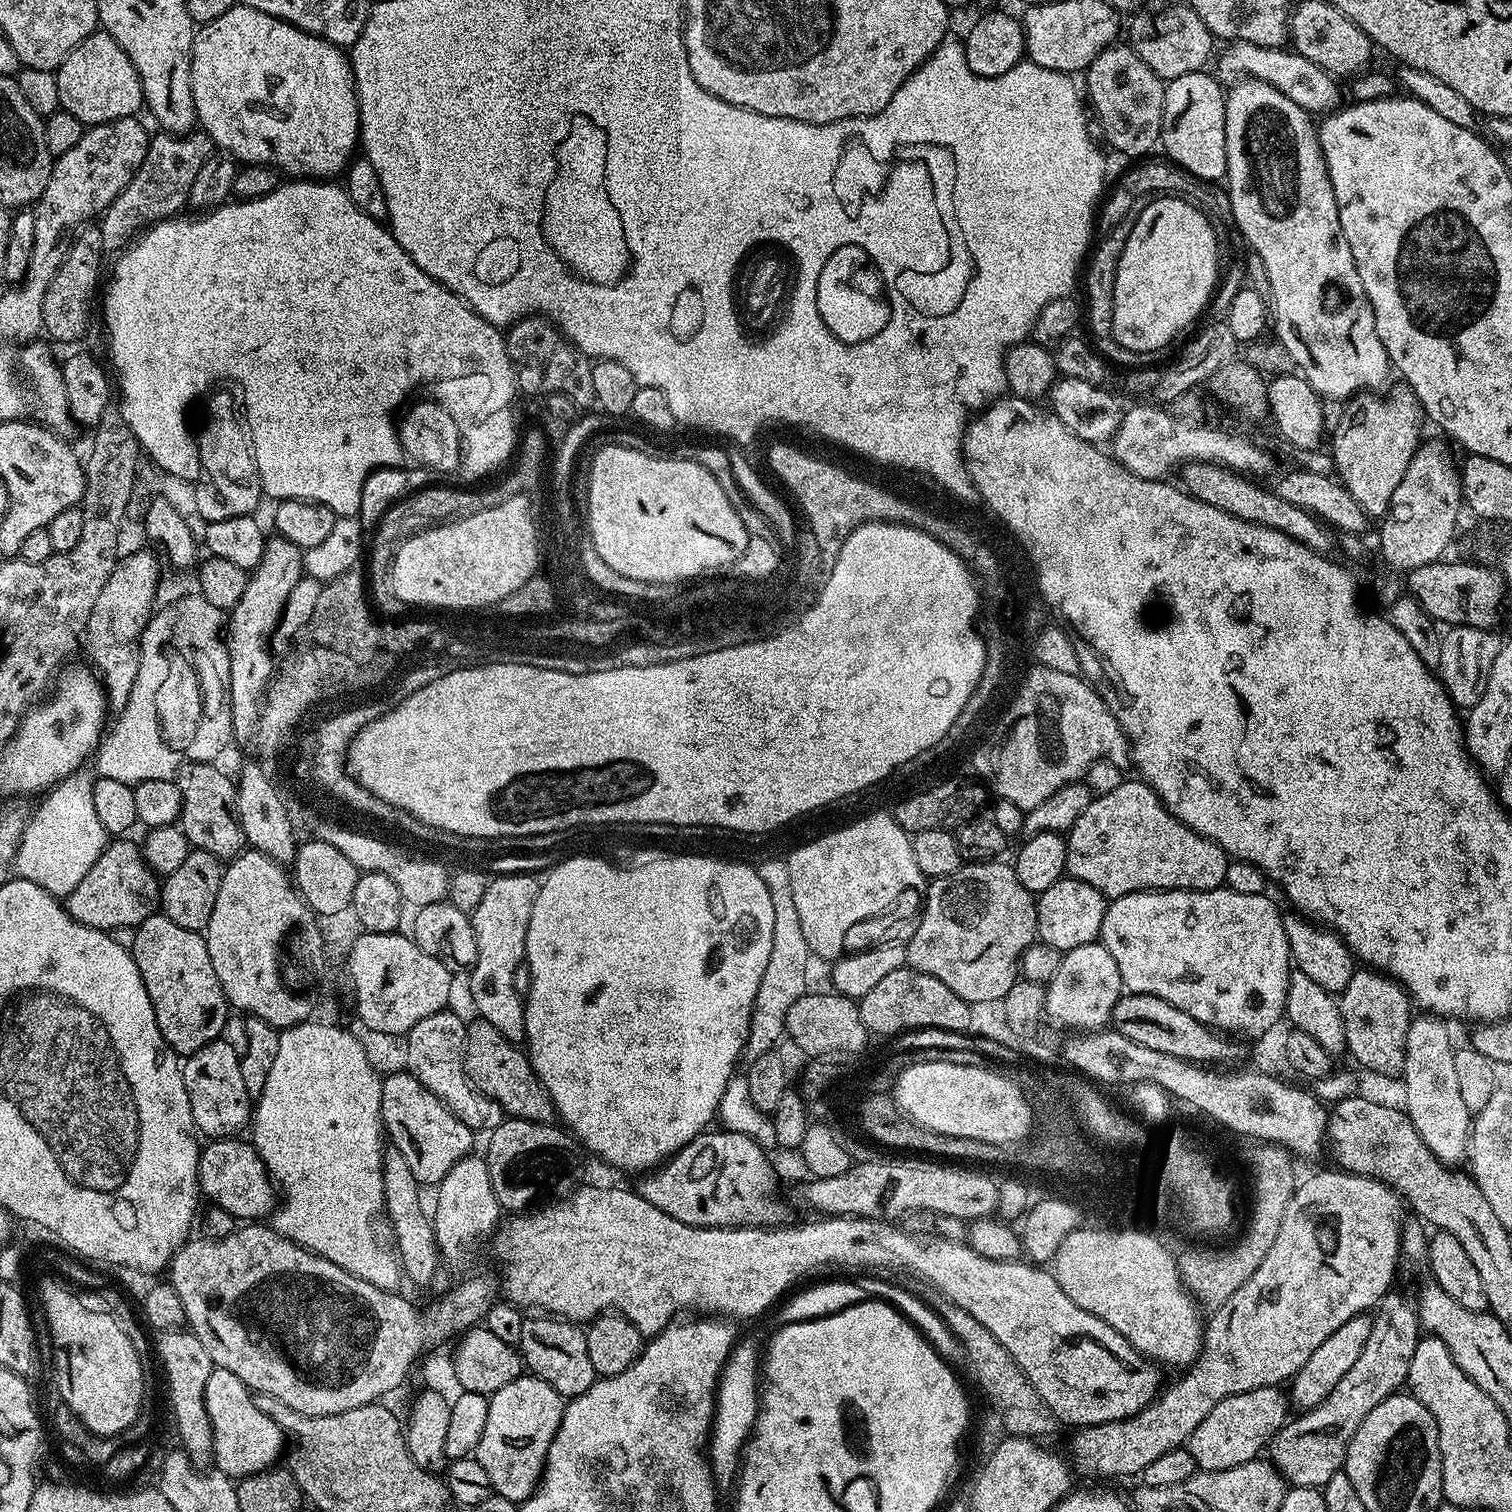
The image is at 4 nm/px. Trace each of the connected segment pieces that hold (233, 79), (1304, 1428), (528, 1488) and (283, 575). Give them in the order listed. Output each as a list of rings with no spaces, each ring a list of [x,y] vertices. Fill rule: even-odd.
[[[242,2],[233,3],[232,8],[223,12],[218,18],[209,20],[207,24],[199,25],[196,37],[192,43],[192,89],[194,90],[194,106],[196,107],[196,118],[199,127],[211,138],[213,145],[221,153],[231,156],[237,162],[243,162],[244,164],[271,164],[273,168],[279,170],[281,173],[287,174],[289,172],[289,177],[292,178],[336,178],[345,171],[346,165],[353,159],[354,153],[352,151],[355,148],[357,151],[360,138],[360,111],[358,110],[358,98],[356,97],[356,80],[352,76],[352,65],[349,57],[346,55],[345,49],[336,47],[335,44],[332,44],[329,40],[324,40],[320,36],[304,32],[301,28],[293,26],[293,24],[287,24],[286,21],[279,20],[277,16],[262,14],[262,10],[254,10]]]
[[[1399,1290],[1386,1293],[1372,1316],[1370,1338],[1366,1338],[1366,1346],[1362,1346],[1362,1355],[1350,1370],[1346,1370],[1338,1386],[1330,1390],[1330,1398],[1301,1411],[1297,1420],[1289,1419],[1270,1441],[1271,1463],[1291,1487],[1323,1489],[1324,1484],[1343,1469],[1348,1444],[1358,1426],[1362,1426],[1362,1418],[1366,1418],[1378,1402],[1405,1387],[1410,1358],[1414,1358],[1414,1350],[1421,1338],[1420,1313],[1413,1297],[1411,1300],[1403,1296]]]
[[[521,1374],[517,1380],[502,1386],[502,1390],[488,1397],[486,1430],[482,1430],[482,1442],[478,1442],[474,1459],[486,1469],[495,1495],[523,1502],[536,1491],[540,1477],[544,1474],[544,1463],[548,1461],[550,1442],[562,1422],[565,1403],[565,1397],[560,1396],[554,1386],[531,1374]]]
[[[276,534],[265,543],[264,553],[256,568],[251,569],[246,590],[242,590],[242,598],[230,610],[230,619],[226,624],[226,643],[230,658],[230,686],[228,697],[232,699],[232,735],[238,741],[251,741],[257,734],[260,706],[262,704],[262,690],[264,677],[268,674],[268,656],[265,649],[273,643],[274,628],[280,625],[280,615],[286,606],[286,598],[290,598],[290,590],[298,586],[301,576],[304,575],[304,553],[294,542],[285,536]]]

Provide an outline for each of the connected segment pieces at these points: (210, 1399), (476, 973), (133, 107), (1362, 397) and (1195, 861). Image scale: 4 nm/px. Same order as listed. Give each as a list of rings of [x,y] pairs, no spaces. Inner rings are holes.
[[[213,1367],[210,1378],[206,1378],[204,1401],[212,1423],[214,1468],[215,1471],[223,1472],[229,1478],[252,1476],[256,1472],[262,1472],[266,1468],[273,1467],[279,1461],[276,1459],[279,1458],[280,1451],[284,1448],[284,1440],[286,1444],[284,1429],[274,1422],[274,1418],[262,1414],[262,1410],[258,1410],[258,1406],[254,1406],[252,1397],[253,1393],[250,1389],[237,1376],[230,1374],[230,1370]]]
[[[532,874],[497,875],[489,879],[486,890],[478,902],[478,906],[471,912],[474,938],[478,942],[478,958],[472,963],[468,980],[468,992],[472,995],[472,1004],[476,1007],[475,1015],[481,1020],[490,1022],[502,1038],[511,1044],[520,1044],[524,1040],[524,1000],[515,990],[518,983],[516,971],[521,971],[525,963],[524,947],[526,946],[526,930],[530,926],[530,910],[534,910],[536,895],[540,889],[536,876]]]
[[[103,30],[91,32],[80,45],[74,50],[70,50],[70,54],[60,63],[55,73],[61,109],[74,114],[74,118],[78,118],[86,126],[136,116],[139,108],[145,107],[144,91],[142,82],[138,78],[138,70],[134,70],[130,58],[122,50],[122,46],[118,46],[118,42],[114,42],[114,38],[110,38],[110,34]]]
[[[1399,387],[1394,389],[1389,396],[1380,396],[1384,394],[1377,394],[1375,391],[1369,390],[1351,397],[1344,405],[1342,422],[1338,422],[1338,426],[1331,429],[1330,432],[1332,460],[1336,463],[1335,475],[1344,488],[1350,492],[1354,502],[1358,502],[1361,513],[1368,515],[1369,512],[1376,518],[1383,517],[1389,506],[1392,505],[1394,490],[1398,490],[1398,482],[1402,482],[1402,478],[1406,475],[1406,466],[1410,466],[1417,448],[1422,443],[1420,400],[1412,393],[1411,388]]]
[[[1125,778],[1122,786],[1110,790],[1110,794],[1096,796],[1082,810],[1078,822],[1066,833],[1066,872],[1075,880],[1094,886],[1105,898],[1125,896],[1131,892],[1149,890],[1179,890],[1181,892],[1205,892],[1224,884],[1230,863],[1227,852],[1220,845],[1202,834],[1190,830],[1168,807],[1160,801],[1160,795],[1139,778]]]

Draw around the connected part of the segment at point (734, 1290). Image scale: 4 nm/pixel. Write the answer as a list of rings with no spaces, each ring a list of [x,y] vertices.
[[[588,1184],[585,1188],[583,1186],[577,1187],[571,1194],[565,1195],[560,1199],[564,1200],[558,1201],[557,1204],[545,1203],[543,1206],[540,1206],[545,1206],[545,1208],[537,1207],[535,1210],[528,1210],[523,1214],[513,1215],[509,1219],[512,1221],[509,1224],[507,1222],[501,1223],[498,1231],[491,1237],[492,1252],[504,1263],[502,1288],[503,1291],[504,1288],[508,1291],[508,1296],[506,1296],[507,1303],[515,1304],[521,1310],[527,1310],[527,1308],[532,1308],[528,1310],[543,1310],[545,1313],[561,1320],[573,1322],[591,1322],[601,1314],[613,1312],[625,1316],[640,1331],[641,1337],[651,1338],[657,1336],[662,1329],[667,1328],[669,1324],[679,1317],[676,1315],[679,1312],[686,1311],[687,1308],[701,1308],[704,1311],[701,1313],[719,1314],[724,1318],[733,1318],[732,1316],[760,1316],[795,1280],[800,1280],[803,1276],[808,1276],[811,1272],[816,1272],[819,1268],[826,1267],[827,1264],[841,1264],[844,1268],[897,1268],[898,1271],[909,1272],[910,1275],[917,1276],[920,1280],[925,1280],[930,1287],[937,1288],[945,1296],[943,1299],[947,1303],[966,1310],[966,1314],[974,1314],[974,1318],[978,1318],[978,1322],[982,1322],[982,1326],[986,1326],[986,1330],[990,1330],[990,1334],[994,1334],[994,1338],[998,1338],[1000,1345],[1011,1354],[1014,1362],[1020,1367],[1020,1371],[1024,1373],[1026,1379],[1034,1386],[1036,1393],[1040,1395],[1040,1403],[1050,1406],[1050,1410],[1056,1415],[1057,1421],[1064,1423],[1065,1420],[1068,1424],[1076,1424],[1075,1426],[1087,1426],[1089,1424],[1109,1424],[1115,1420],[1125,1420],[1134,1414],[1138,1414],[1148,1404],[1152,1403],[1162,1388],[1162,1383],[1160,1384],[1161,1369],[1153,1361],[1143,1356],[1134,1346],[1130,1346],[1130,1342],[1126,1342],[1126,1338],[1122,1338],[1122,1334],[1118,1334],[1118,1330],[1106,1326],[1106,1322],[1102,1322],[1102,1318],[1094,1318],[1094,1314],[1082,1310],[1082,1306],[1074,1306],[1074,1302],[1070,1302],[1070,1298],[1066,1298],[1062,1286],[1058,1286],[1055,1275],[1051,1271],[1045,1270],[1043,1267],[1037,1266],[1032,1262],[1020,1264],[1021,1262],[1016,1260],[988,1260],[982,1254],[978,1254],[973,1248],[969,1248],[967,1243],[959,1240],[942,1240],[939,1238],[924,1239],[919,1235],[913,1234],[911,1231],[905,1230],[903,1227],[901,1227],[902,1229],[896,1228],[900,1226],[886,1220],[865,1220],[850,1216],[830,1216],[827,1218],[812,1218],[816,1220],[802,1225],[801,1228],[788,1228],[789,1226],[695,1228],[686,1222],[678,1222],[678,1218],[658,1210],[658,1206],[646,1202],[646,1198],[640,1195],[639,1191],[633,1189],[631,1192],[628,1188],[595,1188],[594,1185]]]

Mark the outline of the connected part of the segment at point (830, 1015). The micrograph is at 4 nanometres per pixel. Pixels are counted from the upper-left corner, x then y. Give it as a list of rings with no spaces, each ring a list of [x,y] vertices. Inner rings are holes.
[[[832,990],[807,993],[802,998],[798,998],[798,1002],[794,1002],[794,1006],[790,1006],[790,1010],[786,1014],[784,1031],[787,1039],[789,1041],[792,1039],[808,1058],[815,1056],[832,1058],[835,1057],[835,1052],[860,1052],[864,1048],[864,1043],[870,1040],[869,1030],[860,1017],[859,1003],[850,999],[849,996],[839,995]]]

